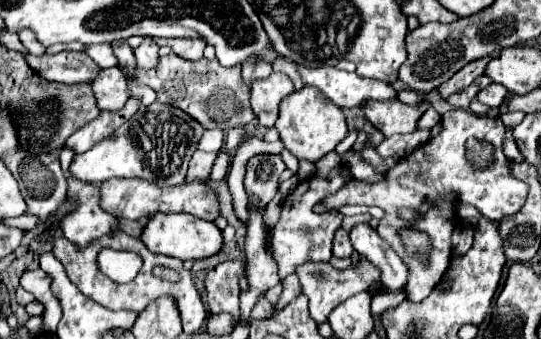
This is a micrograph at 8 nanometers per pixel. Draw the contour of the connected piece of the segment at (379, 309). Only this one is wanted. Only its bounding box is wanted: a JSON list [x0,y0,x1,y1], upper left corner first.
[372,289,406,317]

